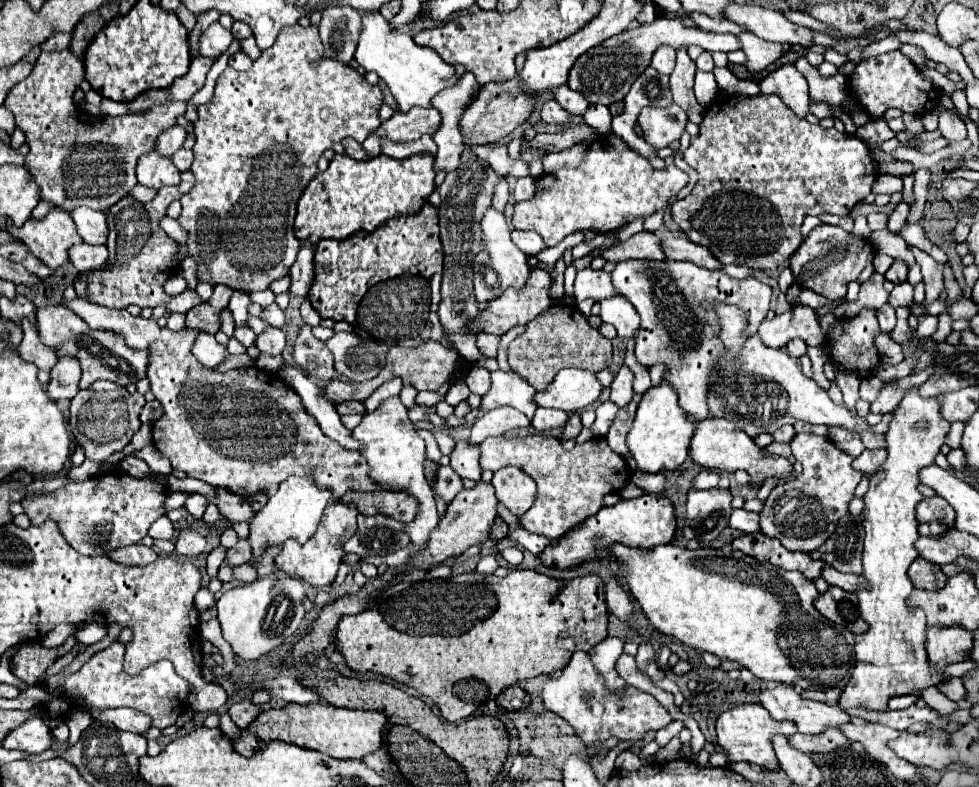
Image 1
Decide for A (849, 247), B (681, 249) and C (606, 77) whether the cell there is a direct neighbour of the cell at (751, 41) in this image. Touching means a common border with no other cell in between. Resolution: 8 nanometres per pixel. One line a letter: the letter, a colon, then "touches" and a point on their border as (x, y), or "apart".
A: apart
B: apart
C: touches (737, 41)

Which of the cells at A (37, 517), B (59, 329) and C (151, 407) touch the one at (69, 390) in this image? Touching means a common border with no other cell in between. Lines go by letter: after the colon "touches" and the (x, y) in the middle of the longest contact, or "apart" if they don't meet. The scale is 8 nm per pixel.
A: apart
B: touches (79, 366)
C: apart

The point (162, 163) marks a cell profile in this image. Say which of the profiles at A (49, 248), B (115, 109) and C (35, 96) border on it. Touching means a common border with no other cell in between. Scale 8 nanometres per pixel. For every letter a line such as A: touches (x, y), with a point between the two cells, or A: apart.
A: apart
B: apart
C: touches (137, 163)

